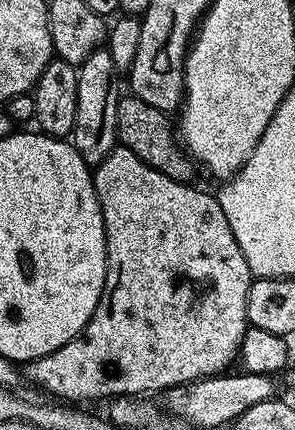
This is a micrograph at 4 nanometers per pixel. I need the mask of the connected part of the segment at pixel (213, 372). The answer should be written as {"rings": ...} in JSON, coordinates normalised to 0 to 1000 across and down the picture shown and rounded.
{"rings":[[[393,340],[373,351],[366,360],[342,372],[332,384],[315,393],[312,400],[319,414],[319,440],[332,453],[332,467],[346,481],[346,505],[353,507],[353,535],[359,537],[359,653],[353,656],[353,674],[346,677],[346,691],[339,702],[325,712],[325,721],[312,730],[312,740],[285,758],[285,767],[271,767],[271,777],[258,777],[258,786],[244,786],[231,795],[217,795],[217,805],[203,805],[203,814],[190,814],[176,823],[163,823],[149,833],[132,837],[105,837],[85,849],[81,874],[105,884],[108,891],[122,893],[129,900],[146,902],[156,912],[173,912],[173,923],[200,926],[217,935],[278,935],[264,930],[339,930],[353,921],[356,926],[397,926],[403,921],[464,921],[478,923],[485,916],[515,916],[502,912],[536,912],[536,916],[559,914],[566,902],[590,902],[603,893],[634,893],[641,884],[685,884],[698,874],[732,874],[763,867],[769,858],[783,853],[780,847],[810,835],[820,814],[820,788],[837,767],[834,733],[841,730],[841,674],[854,658],[854,644],[847,637],[847,621],[841,609],[827,600],[827,591],[814,581],[814,572],[800,563],[800,544],[786,544],[786,526],[773,526],[773,507],[759,498],[759,488],[746,479],[736,453],[715,451],[708,456],[698,447],[681,447],[671,437],[654,437],[661,430],[654,426],[624,419],[586,419],[569,414],[569,405],[556,405],[542,395],[529,395],[515,386],[502,386],[475,370],[461,358],[447,358],[447,349],[431,344]]]}

